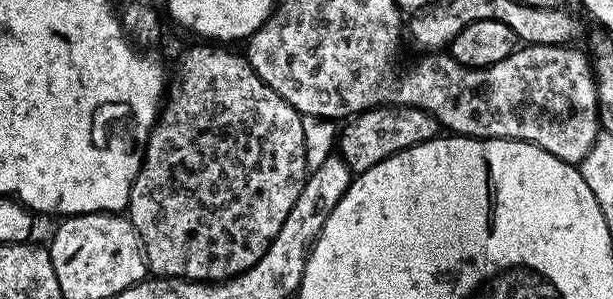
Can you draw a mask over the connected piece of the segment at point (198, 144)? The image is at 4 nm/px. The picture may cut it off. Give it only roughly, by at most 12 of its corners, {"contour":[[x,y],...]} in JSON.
{"contour":[[242,52],[180,55],[131,184],[154,276],[253,267],[307,182]]}

